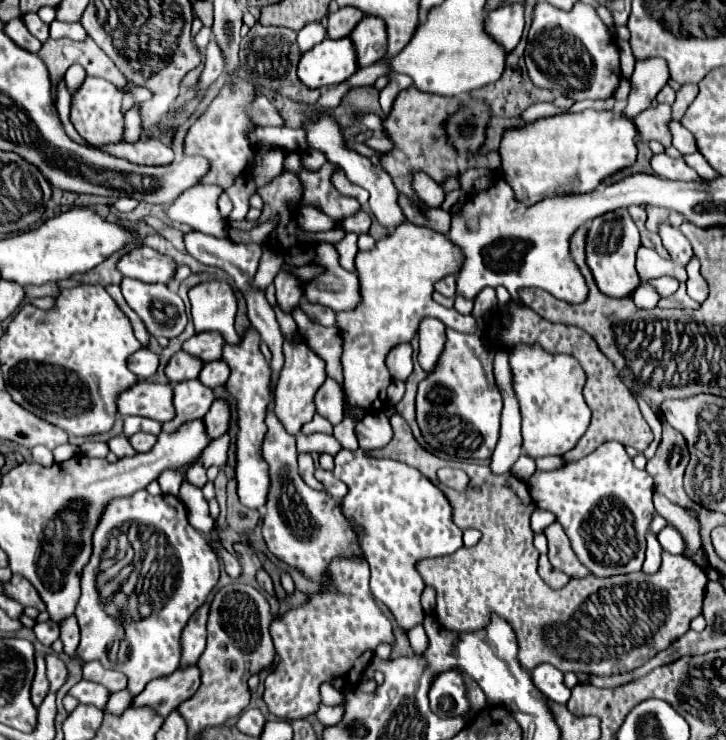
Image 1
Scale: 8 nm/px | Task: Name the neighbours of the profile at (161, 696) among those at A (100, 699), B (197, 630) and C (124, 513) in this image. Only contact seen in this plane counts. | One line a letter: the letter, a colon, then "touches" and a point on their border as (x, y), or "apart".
A: apart
B: touches (188, 665)
C: touches (155, 679)

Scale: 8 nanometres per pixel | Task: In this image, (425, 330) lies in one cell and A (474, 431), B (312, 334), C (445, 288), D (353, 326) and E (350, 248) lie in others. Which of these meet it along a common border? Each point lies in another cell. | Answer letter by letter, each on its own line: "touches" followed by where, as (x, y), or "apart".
A: touches (441, 353)
B: apart
C: apart
D: touches (430, 316)
E: apart

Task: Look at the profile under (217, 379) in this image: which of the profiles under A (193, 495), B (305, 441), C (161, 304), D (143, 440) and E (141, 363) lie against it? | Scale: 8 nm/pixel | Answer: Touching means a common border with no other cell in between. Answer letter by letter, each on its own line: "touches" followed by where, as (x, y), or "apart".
A: apart
B: apart
C: apart
D: apart
E: apart

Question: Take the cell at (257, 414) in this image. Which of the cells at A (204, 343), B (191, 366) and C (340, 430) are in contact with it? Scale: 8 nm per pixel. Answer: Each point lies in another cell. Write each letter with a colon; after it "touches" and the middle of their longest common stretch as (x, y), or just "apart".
A: touches (222, 350)
B: apart
C: apart

